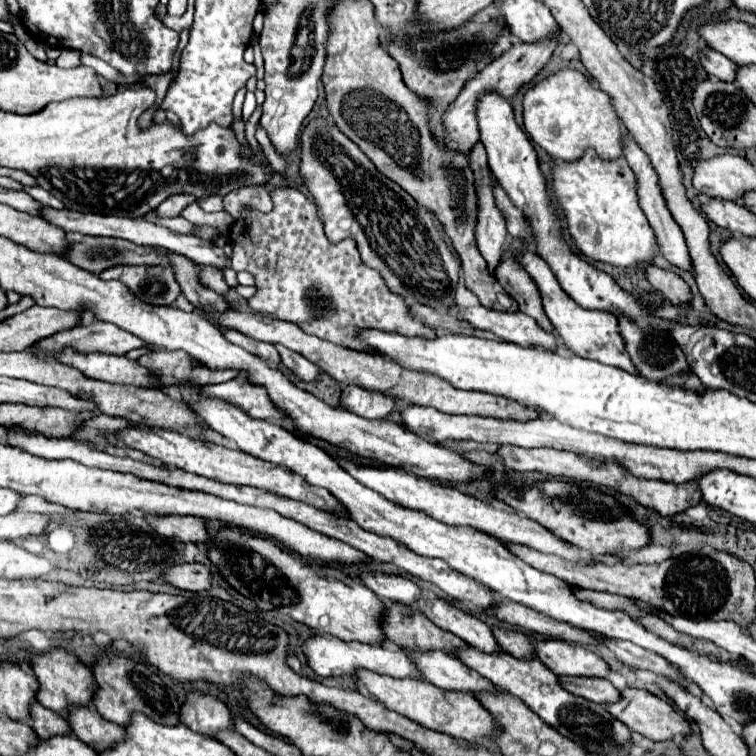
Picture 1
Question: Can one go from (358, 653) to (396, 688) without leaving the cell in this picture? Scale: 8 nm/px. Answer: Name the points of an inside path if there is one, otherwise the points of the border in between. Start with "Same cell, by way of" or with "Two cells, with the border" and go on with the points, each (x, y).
Two cells, with the border (353, 676), (354, 673), (359, 672), (360, 669), (365, 669), (377, 674), (387, 675), (393, 678), (405, 679), (408, 677), (422, 677)

